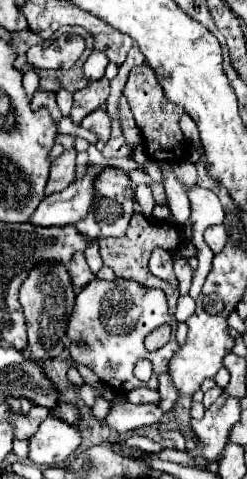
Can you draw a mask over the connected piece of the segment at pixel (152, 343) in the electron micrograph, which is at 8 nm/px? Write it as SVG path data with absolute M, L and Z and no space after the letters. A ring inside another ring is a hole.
M161 325L161 327L157 327L153 333L147 335L145 347L147 347L149 351L157 351L157 349L161 349L161 347L169 341L169 335L171 335L171 327L169 327L169 325Z

